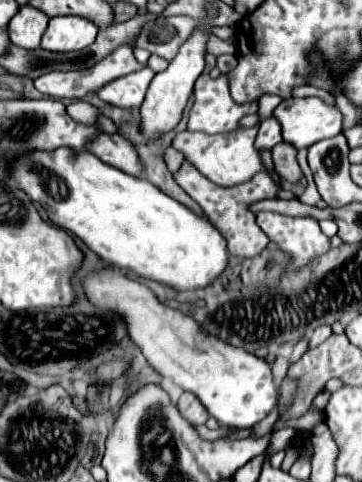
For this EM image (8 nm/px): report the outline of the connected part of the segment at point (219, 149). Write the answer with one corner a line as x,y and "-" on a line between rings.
259,124
253,126
253,128
249,128
249,130
233,130
229,134
215,134
215,136
213,134
211,136
209,134
201,134
201,132
181,132
181,134
175,136
173,146
179,152
183,152
185,160
189,164
193,164
205,178
209,178
217,186
231,188
231,186
249,182
259,172
267,172
273,178
273,182
277,182
277,186
279,186
281,178
277,178
277,174
271,172
263,164
261,154
253,146
257,130
259,130

